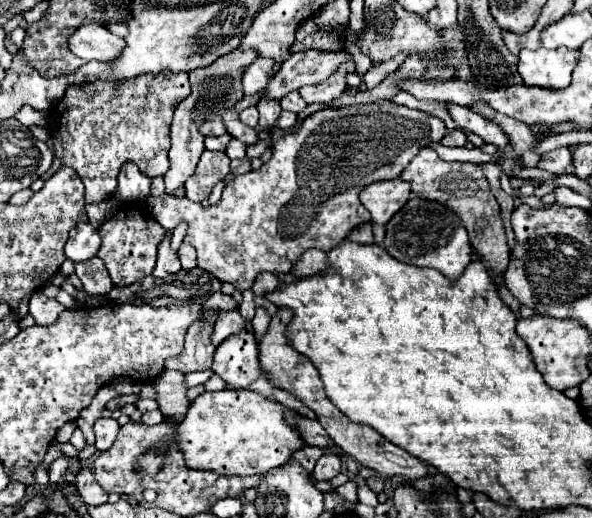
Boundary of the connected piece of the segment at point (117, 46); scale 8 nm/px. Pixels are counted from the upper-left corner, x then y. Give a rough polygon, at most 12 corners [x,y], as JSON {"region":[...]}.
{"region":[[98,22],[72,32],[70,52],[106,62],[118,56],[124,40]]}

